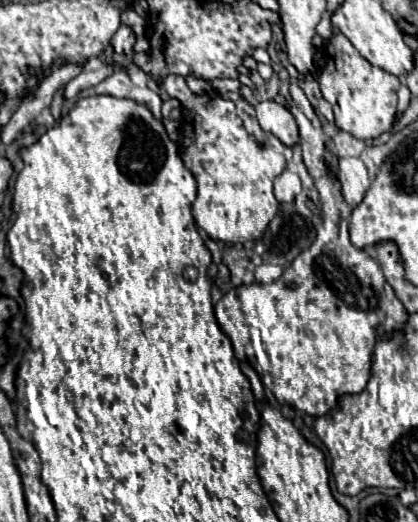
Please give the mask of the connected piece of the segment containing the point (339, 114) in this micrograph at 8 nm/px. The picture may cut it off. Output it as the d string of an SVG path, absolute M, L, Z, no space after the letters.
M341 33L327 41L325 53L327 65L323 65L319 85L323 97L333 105L335 125L361 141L377 139L381 133L389 131L397 113L397 89L401 85L399 79L379 67L373 67Z

